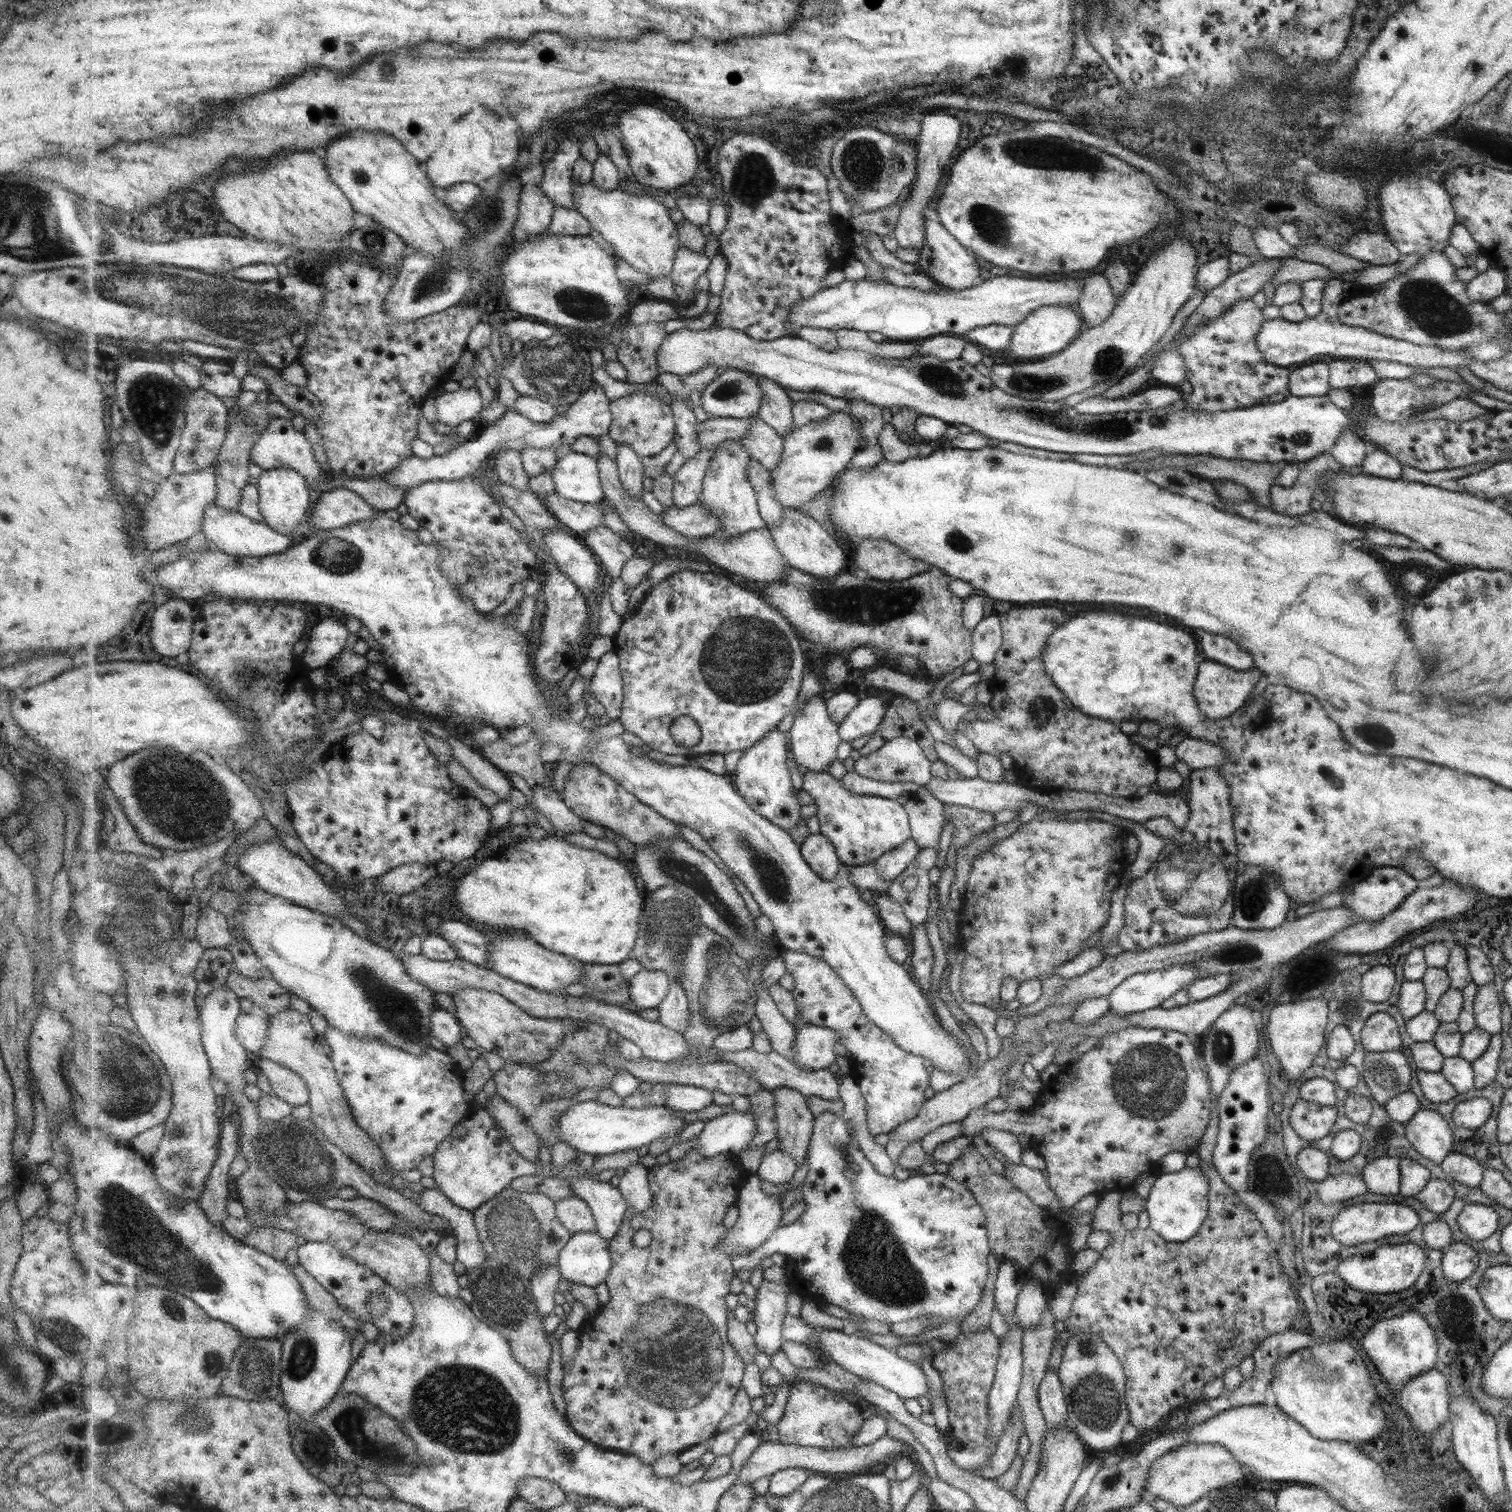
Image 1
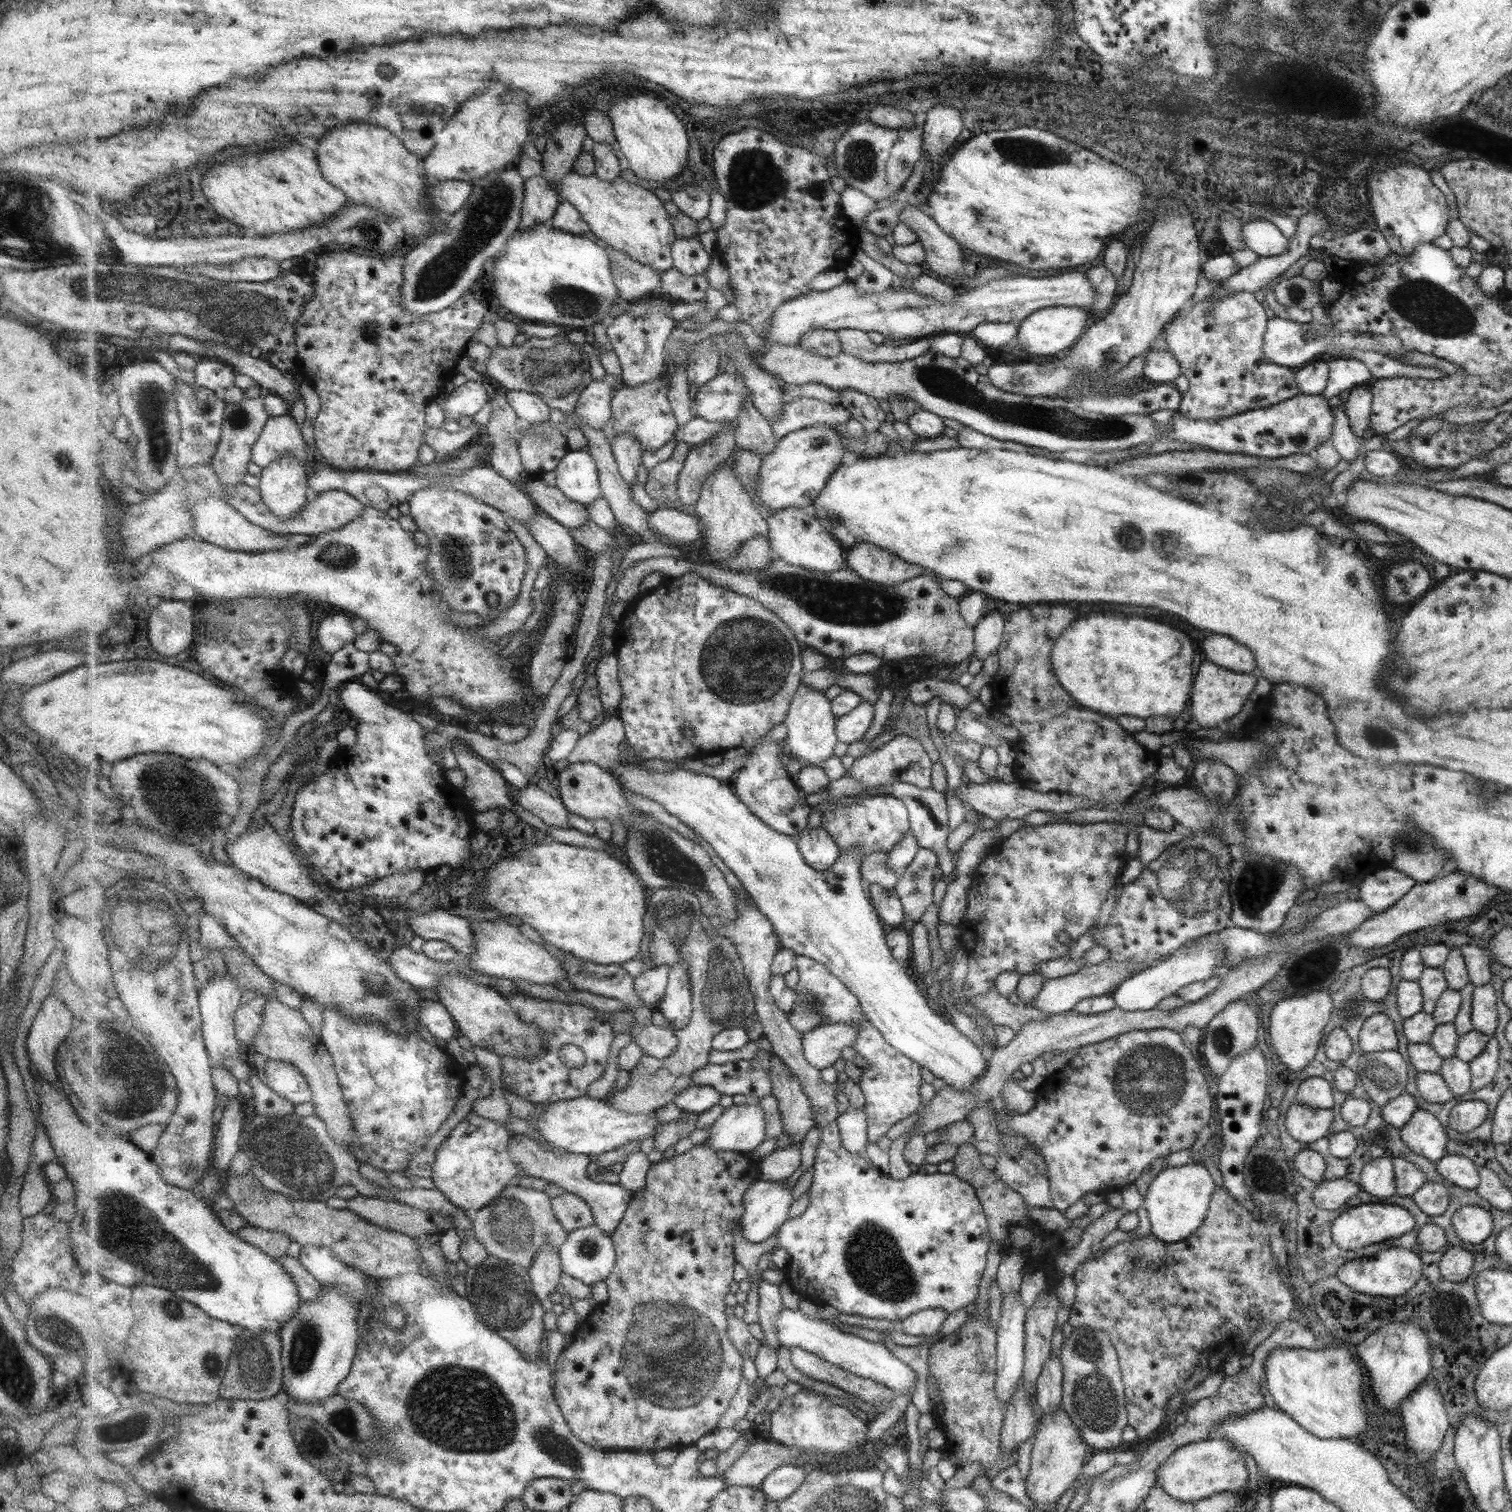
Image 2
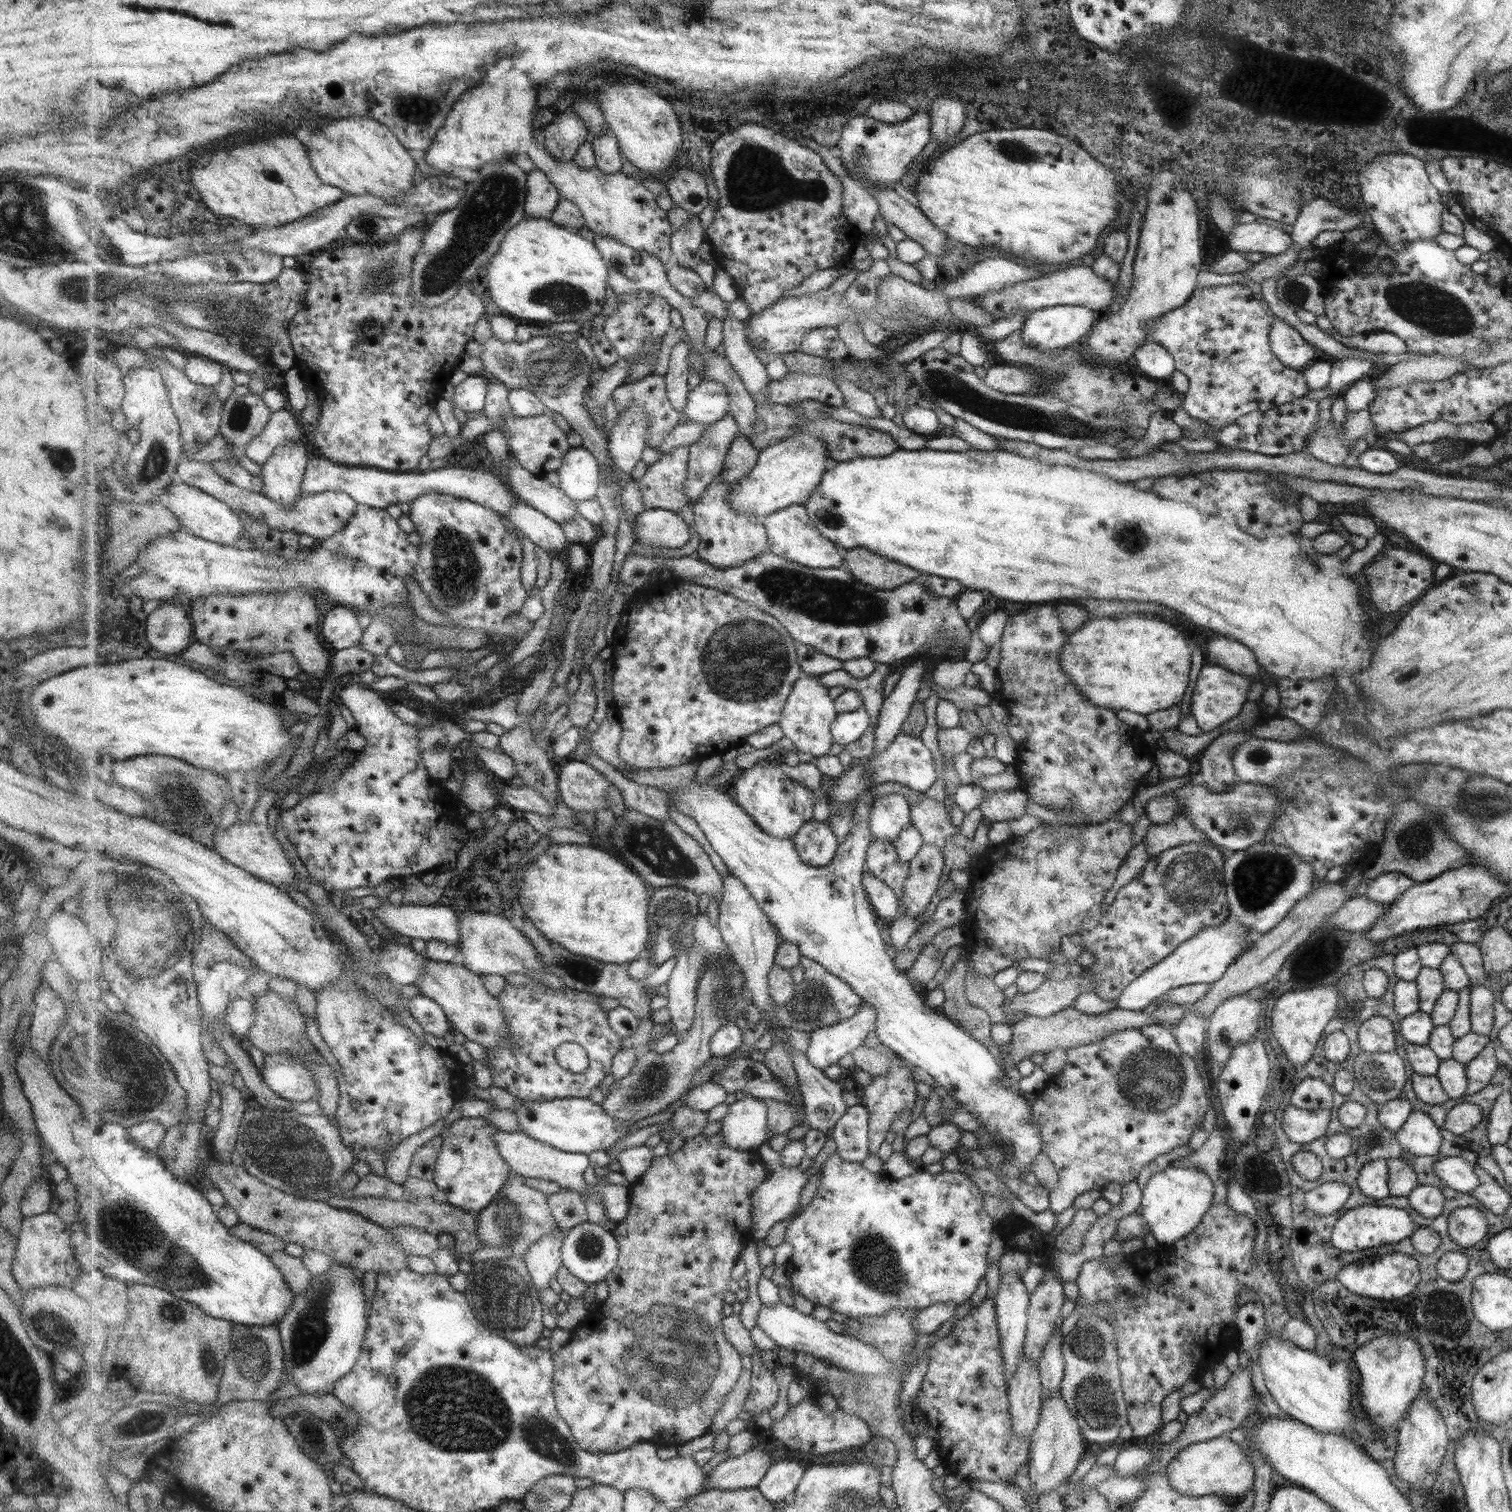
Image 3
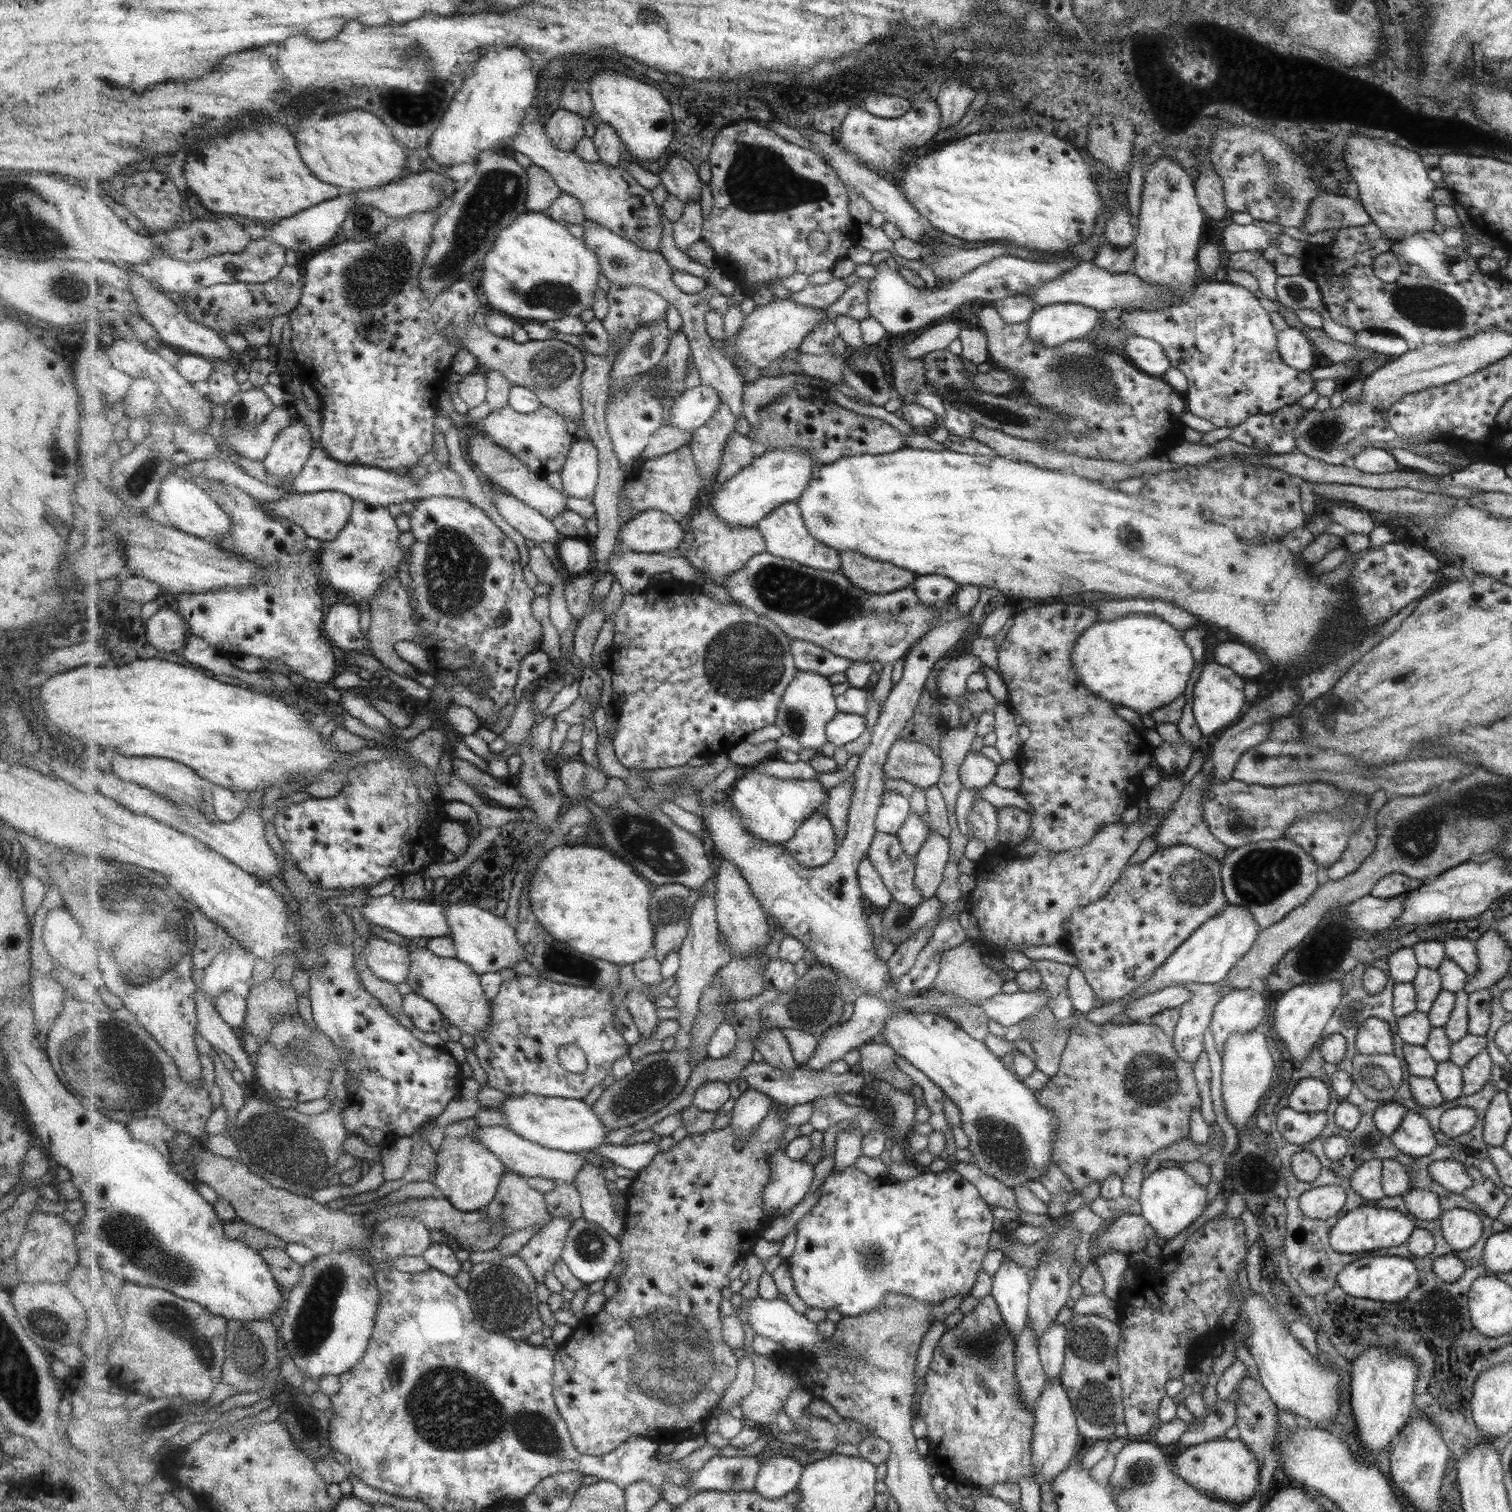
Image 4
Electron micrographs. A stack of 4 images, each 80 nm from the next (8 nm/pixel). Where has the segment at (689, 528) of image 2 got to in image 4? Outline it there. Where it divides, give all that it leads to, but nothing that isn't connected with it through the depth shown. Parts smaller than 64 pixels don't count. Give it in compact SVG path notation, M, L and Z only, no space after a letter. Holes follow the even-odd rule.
M646 510L642 513L635 513L634 516L621 527L618 541L622 542L622 550L633 550L636 553L666 553L683 542L683 528L679 521L661 510Z

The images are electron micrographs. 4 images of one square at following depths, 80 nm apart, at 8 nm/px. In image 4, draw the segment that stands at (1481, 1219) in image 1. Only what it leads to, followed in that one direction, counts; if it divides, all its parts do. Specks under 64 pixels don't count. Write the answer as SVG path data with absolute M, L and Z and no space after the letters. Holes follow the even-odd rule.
M1469 1210L1443 1211L1443 1214L1437 1219L1444 1241L1454 1251L1471 1248L1477 1242L1477 1238L1481 1236L1481 1219Z

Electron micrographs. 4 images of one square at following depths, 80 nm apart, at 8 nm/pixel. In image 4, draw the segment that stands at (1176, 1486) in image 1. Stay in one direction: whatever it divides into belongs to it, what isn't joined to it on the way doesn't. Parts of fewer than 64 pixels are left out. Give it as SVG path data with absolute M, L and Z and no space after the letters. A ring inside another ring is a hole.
M1215 1438L1212 1441L1187 1447L1175 1455L1175 1474L1195 1490L1211 1494L1217 1500L1249 1501L1258 1488L1261 1466L1254 1453L1239 1439Z

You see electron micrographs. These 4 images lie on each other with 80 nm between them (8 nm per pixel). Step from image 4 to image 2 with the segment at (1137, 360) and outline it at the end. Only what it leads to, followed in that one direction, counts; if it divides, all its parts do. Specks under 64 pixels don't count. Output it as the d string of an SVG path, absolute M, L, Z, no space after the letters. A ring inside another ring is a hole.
M1151 347L1151 350L1147 350L1147 352L1142 355L1144 356L1142 379L1149 381L1152 380L1153 382L1172 384L1173 379L1180 374L1180 368L1177 364L1177 361L1175 358L1173 358L1173 355L1167 349L1156 350Z

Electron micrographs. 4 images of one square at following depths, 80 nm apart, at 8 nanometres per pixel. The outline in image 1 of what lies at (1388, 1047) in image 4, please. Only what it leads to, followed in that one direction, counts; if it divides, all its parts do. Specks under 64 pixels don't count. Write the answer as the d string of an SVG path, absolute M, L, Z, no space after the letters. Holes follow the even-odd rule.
M1376 1010L1362 1025L1359 1042L1367 1052L1399 1050L1401 1039L1397 1022L1386 1012Z

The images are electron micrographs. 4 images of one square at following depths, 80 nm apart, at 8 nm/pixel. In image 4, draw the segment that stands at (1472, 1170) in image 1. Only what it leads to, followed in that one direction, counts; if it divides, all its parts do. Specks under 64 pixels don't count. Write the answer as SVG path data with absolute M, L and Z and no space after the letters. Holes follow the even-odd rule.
M1453 1159L1430 1162L1426 1168L1426 1174L1445 1190L1457 1194L1461 1194L1472 1183L1465 1174L1464 1166Z

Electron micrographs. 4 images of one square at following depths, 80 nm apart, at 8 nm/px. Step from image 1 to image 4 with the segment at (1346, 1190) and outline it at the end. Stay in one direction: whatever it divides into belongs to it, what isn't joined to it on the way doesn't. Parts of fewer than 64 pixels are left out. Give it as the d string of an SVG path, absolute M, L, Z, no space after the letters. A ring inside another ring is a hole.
M1337 1185L1318 1186L1303 1192L1299 1196L1299 1210L1307 1218L1335 1217L1337 1210L1343 1208L1345 1202L1344 1190Z

